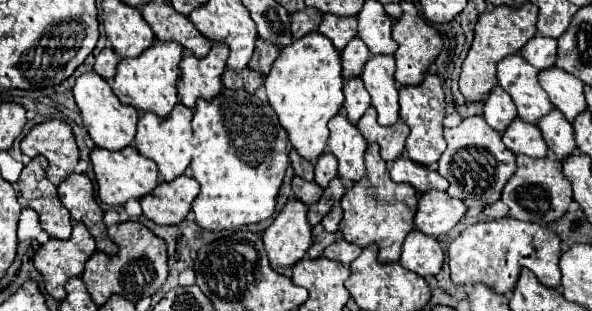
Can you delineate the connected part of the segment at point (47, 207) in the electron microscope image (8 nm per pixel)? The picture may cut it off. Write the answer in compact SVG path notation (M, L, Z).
M38 155L24 169L18 179L18 191L40 215L40 227L56 239L68 239L72 233L70 211L60 203L56 187L46 177L48 159Z

